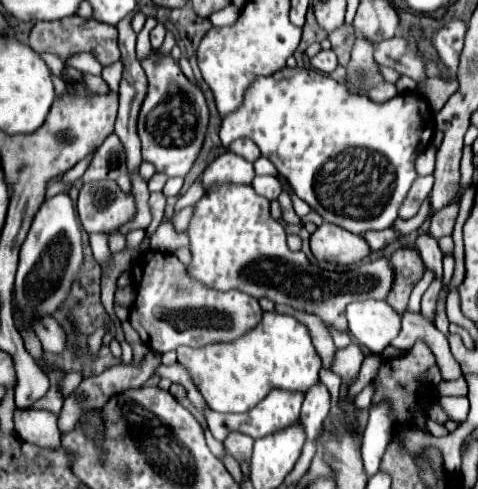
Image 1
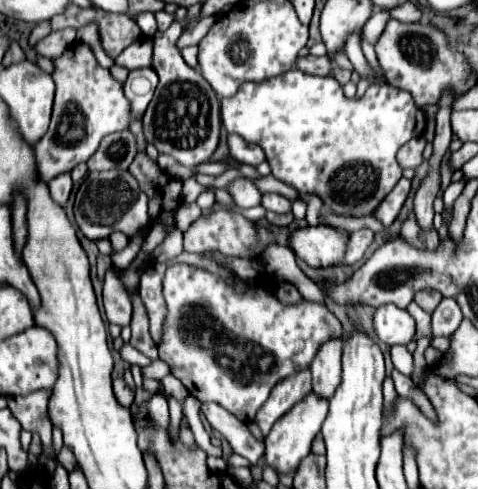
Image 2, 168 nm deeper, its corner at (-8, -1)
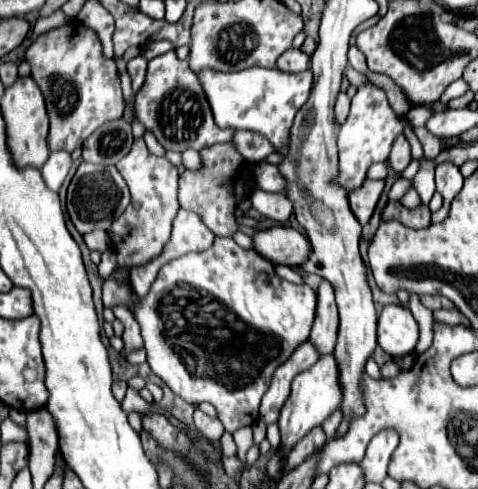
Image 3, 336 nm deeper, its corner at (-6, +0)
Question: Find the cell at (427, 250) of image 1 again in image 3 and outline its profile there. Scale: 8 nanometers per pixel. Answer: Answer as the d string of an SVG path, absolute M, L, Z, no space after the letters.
M400 178L400 180L396 180L394 182L394 186L390 188L390 192L388 192L388 196L390 196L390 200L400 200L408 190L412 190L414 188L414 182L412 180L408 180L408 178Z

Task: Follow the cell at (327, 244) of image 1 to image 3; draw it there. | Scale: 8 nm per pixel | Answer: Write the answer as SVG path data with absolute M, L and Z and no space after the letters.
M272 226L254 234L254 250L274 264L300 266L310 258L312 244L294 228Z

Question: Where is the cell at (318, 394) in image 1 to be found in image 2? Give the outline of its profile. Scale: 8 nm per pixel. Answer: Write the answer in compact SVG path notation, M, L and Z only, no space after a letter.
M332 339L320 345L310 371L312 371L312 389L330 399L340 383L342 367L340 367L340 355L342 355L342 339Z

